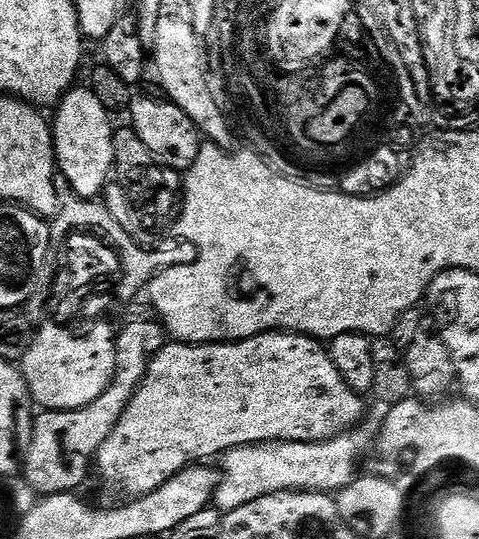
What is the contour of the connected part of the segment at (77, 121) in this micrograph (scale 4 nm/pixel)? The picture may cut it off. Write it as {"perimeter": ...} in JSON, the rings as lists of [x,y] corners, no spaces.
{"perimeter":[[[73,88],[55,107],[56,122],[51,123],[52,146],[56,150],[59,173],[66,176],[74,192],[84,198],[99,199],[114,174],[114,125],[108,119],[104,102],[92,90]]]}

